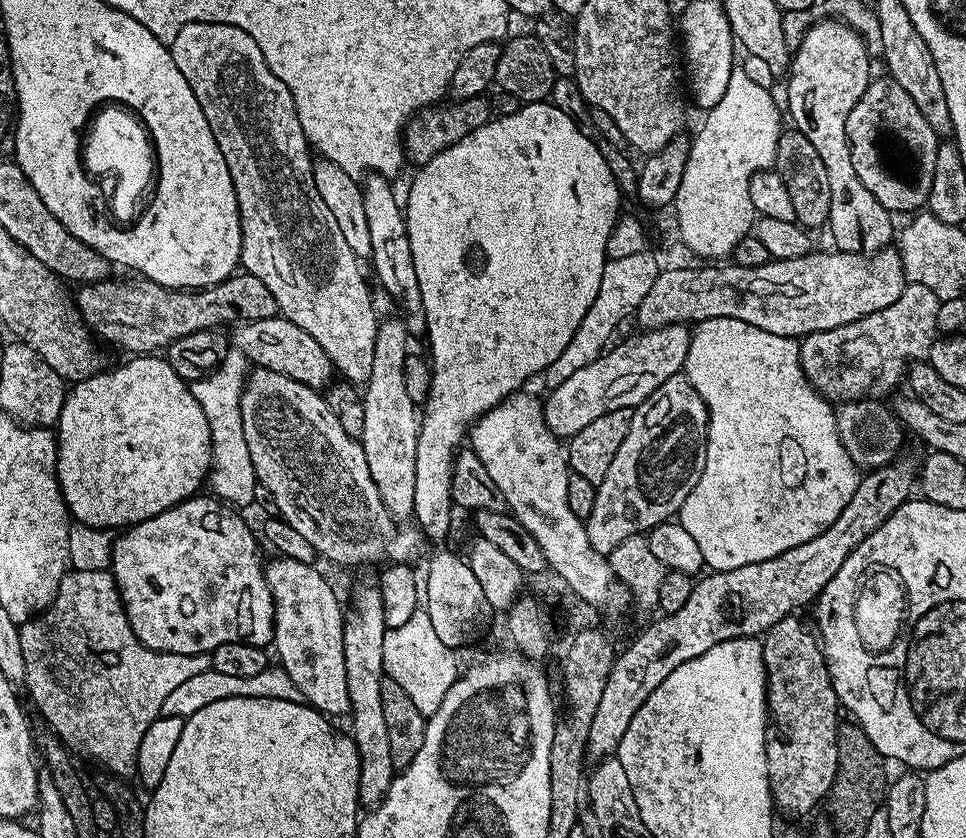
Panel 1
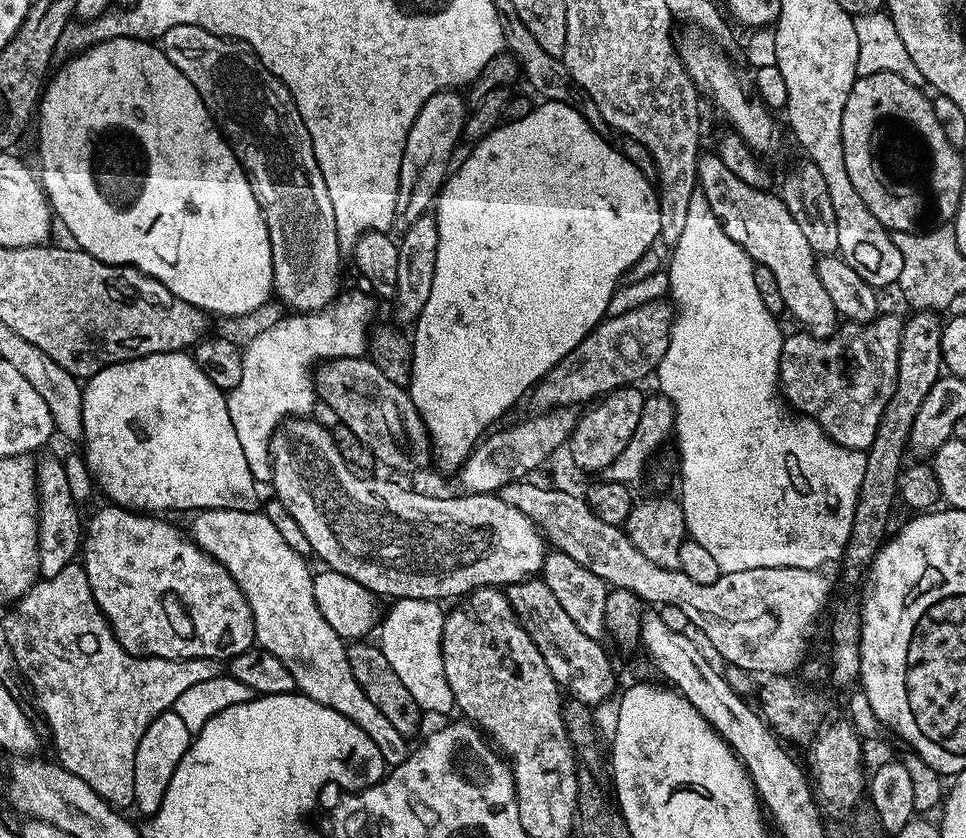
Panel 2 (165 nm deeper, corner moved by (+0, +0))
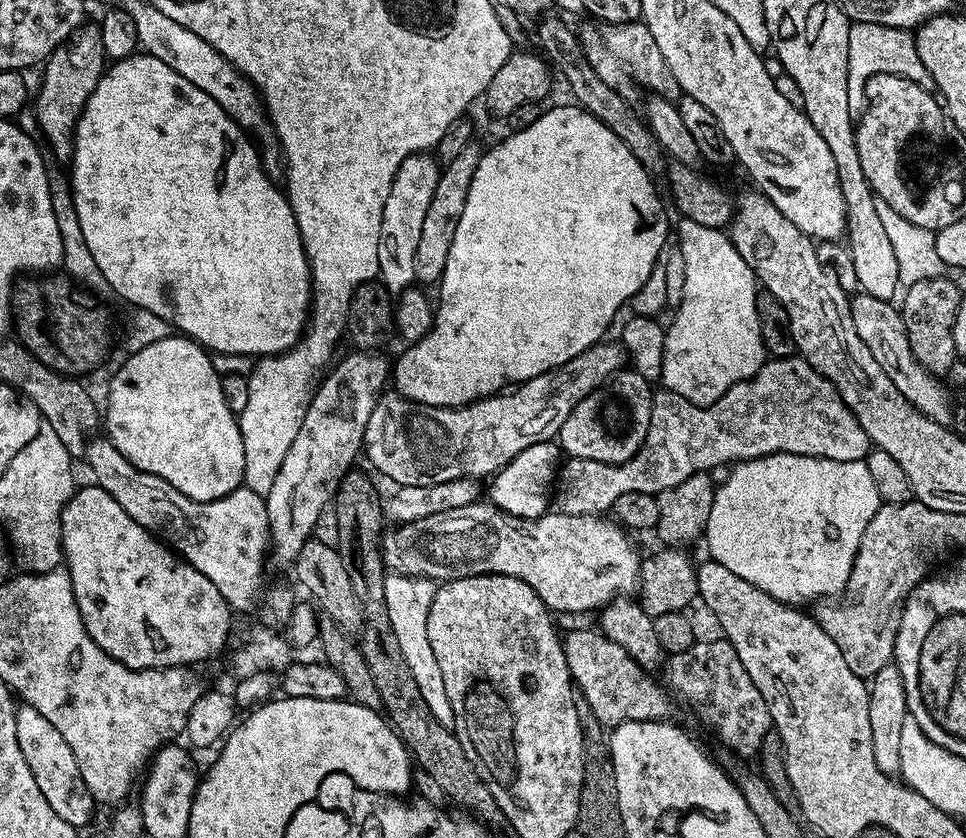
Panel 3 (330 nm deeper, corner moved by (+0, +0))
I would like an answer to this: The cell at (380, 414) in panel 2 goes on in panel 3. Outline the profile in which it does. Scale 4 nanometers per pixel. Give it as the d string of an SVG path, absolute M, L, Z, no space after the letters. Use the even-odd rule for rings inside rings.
M601 342L590 346L582 354L578 354L574 358L570 358L562 366L554 366L554 370L546 370L542 374L538 374L534 378L525 380L522 384L517 384L511 390L501 391L494 396L485 396L482 400L476 400L473 404L466 404L462 408L439 408L438 406L430 406L429 404L419 404L413 400L406 399L400 395L399 391L388 390L381 395L380 400L374 406L374 414L370 414L370 422L366 422L366 434L364 435L363 455L368 455L368 460L385 476L388 480L393 480L393 485L405 488L406 486L434 486L438 482L454 482L455 480L466 480L469 478L486 478L504 468L511 460L522 450L526 450L528 446L535 443L546 443L553 438L559 437L560 427L566 422L566 418L570 418L570 414L574 410L574 406L578 406L578 402L582 402L582 398L586 398L596 388L601 388L608 383L617 372L621 371L626 364L625 347L620 342L608 344L609 342Z

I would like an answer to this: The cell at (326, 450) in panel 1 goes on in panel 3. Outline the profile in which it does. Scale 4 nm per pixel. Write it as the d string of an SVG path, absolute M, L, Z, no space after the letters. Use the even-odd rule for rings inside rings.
M477 502L470 506L462 506L458 510L450 510L442 514L430 514L426 518L418 518L409 524L402 524L385 531L382 537L382 551L384 554L384 567L393 573L401 576L421 576L433 582L447 582L457 580L458 578L470 578L471 576L481 576L482 574L506 574L518 578L522 582L526 582L526 586L530 586L530 590L534 590L534 594L538 594L538 598L542 598L542 602L553 613L559 612L592 612L604 607L611 600L615 600L618 596L628 596L637 591L640 582L640 562L641 553L636 553L636 548L632 545L632 540L627 531L615 519L605 518L603 515L598 516L571 516L559 510L549 511L547 515L538 517L536 520L530 518L514 517L509 513L503 512L491 502Z

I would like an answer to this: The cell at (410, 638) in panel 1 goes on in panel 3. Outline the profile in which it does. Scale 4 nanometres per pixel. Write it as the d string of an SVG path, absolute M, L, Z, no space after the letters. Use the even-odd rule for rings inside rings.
M389 574L386 578L386 610L390 610L390 622L398 637L398 646L402 646L402 655L410 665L410 674L414 674L414 682L418 682L418 690L426 706L430 706L430 714L434 714L442 726L454 729L454 706L450 706L442 670L438 666L438 658L434 658L430 634L426 634L426 622L430 618L430 606L434 602L436 589L437 585L433 581L421 576Z

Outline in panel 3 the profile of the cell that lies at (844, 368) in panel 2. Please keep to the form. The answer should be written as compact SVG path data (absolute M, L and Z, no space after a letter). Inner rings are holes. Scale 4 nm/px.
M778 356L765 359L763 366L751 378L730 386L730 390L726 390L726 394L712 405L695 405L682 398L682 394L666 387L653 391L650 430L646 430L646 438L638 454L621 464L565 459L556 479L554 504L559 511L571 516L598 516L611 510L622 494L659 494L670 486L678 486L678 482L686 482L686 478L694 474L711 473L712 468L720 468L723 464L732 466L741 460L757 460L779 452L821 456L834 462L854 462L864 460L869 451L870 441L866 430L844 405L837 388L822 373L814 370L814 366L810 366L803 356Z

